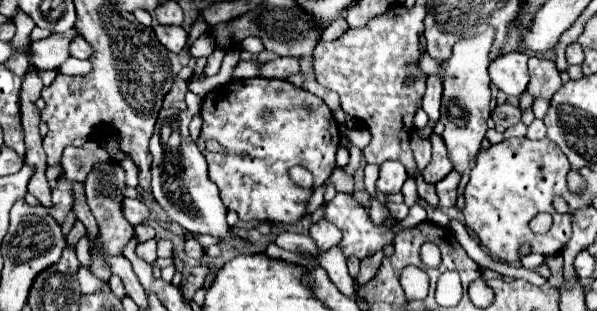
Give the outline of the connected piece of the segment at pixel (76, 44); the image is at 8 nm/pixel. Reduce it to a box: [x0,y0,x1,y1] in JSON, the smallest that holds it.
[71,36,93,58]

